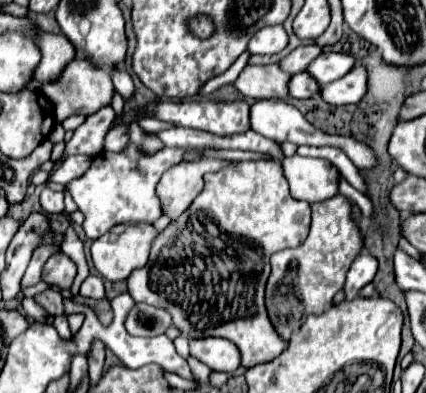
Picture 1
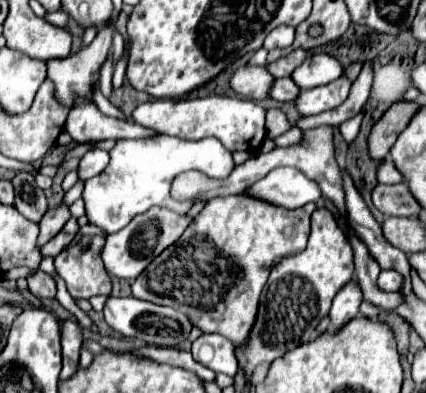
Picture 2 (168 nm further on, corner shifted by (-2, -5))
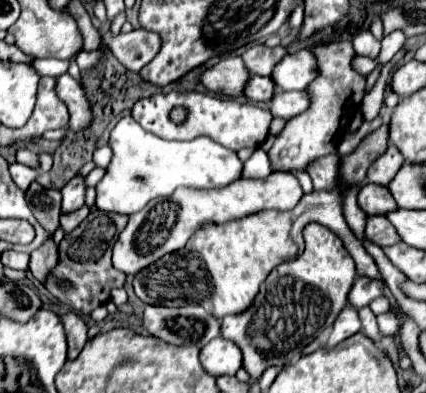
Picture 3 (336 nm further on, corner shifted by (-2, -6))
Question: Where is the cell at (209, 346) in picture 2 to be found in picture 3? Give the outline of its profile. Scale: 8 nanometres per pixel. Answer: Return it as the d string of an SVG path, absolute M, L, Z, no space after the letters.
M215 338L201 350L201 364L211 376L235 374L243 366L243 354L239 346L225 338Z

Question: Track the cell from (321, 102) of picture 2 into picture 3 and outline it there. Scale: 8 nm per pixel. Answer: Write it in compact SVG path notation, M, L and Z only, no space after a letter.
M275 92L269 100L269 112L279 118L297 116L307 108L307 92Z

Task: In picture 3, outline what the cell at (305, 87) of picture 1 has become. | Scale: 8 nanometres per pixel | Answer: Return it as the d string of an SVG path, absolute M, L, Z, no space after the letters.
M251 76L245 84L245 90L243 90L245 98L255 100L255 102L271 100L273 92L275 92L275 84L271 84L271 80L265 76Z

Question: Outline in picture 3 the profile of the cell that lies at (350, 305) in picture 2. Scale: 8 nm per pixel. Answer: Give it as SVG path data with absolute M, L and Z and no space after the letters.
M345 308L341 314L339 314L339 320L335 320L333 324L333 330L329 334L329 340L325 344L325 348L335 348L339 342L351 338L353 334L357 334L361 330L361 320L355 312L355 308Z

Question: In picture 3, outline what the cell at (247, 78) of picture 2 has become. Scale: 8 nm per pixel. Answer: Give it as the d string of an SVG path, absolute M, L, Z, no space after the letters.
M235 56L235 58L225 58L215 66L207 68L199 80L211 92L239 98L243 96L243 84L247 84L247 76L249 72L247 68L243 68L243 60Z

